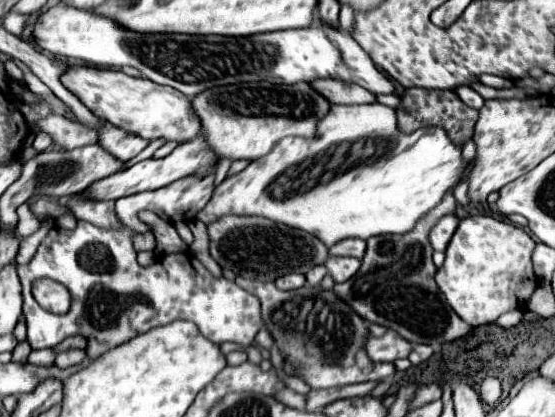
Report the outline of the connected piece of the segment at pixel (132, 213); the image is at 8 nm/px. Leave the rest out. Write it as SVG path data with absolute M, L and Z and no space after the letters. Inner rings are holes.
M212 175L204 179L186 177L156 191L120 197L116 201L120 221L118 229L102 229L88 221L78 221L74 231L54 227L40 243L32 263L18 267L18 277L22 281L22 313L28 323L30 347L48 349L62 343L62 339L82 335L102 347L102 353L86 353L86 357L94 361L108 349L118 347L152 327L168 325L178 319L196 323L200 333L212 343L232 341L248 347L264 327L258 297L238 287L236 281L214 277L190 253L174 253L142 267L132 245L134 235L150 231L150 225L138 219L140 209L152 209L166 221L194 217L210 201L212 191ZM38 277L54 279L70 291L72 305L68 313L58 315L41 308L30 293L32 281Z

